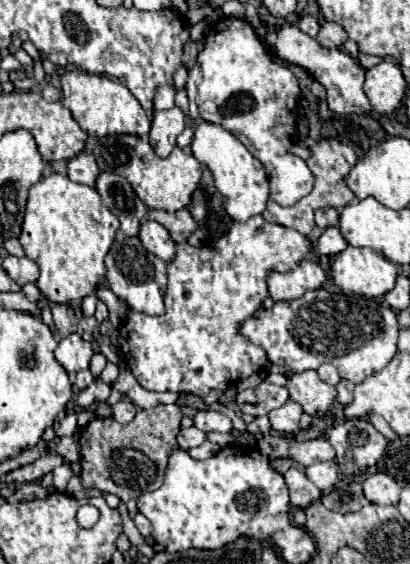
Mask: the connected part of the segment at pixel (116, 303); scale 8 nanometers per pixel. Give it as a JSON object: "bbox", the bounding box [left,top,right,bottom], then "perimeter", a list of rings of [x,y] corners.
{"bbox":[96,287,128,327],"perimeter":[[[106,287],[98,289],[98,291],[96,291],[96,297],[106,303],[108,311],[110,311],[110,321],[118,327],[118,325],[124,321],[124,315],[126,315],[126,309],[128,309],[126,303],[120,301],[120,299],[118,299],[110,289],[106,289]]]}

